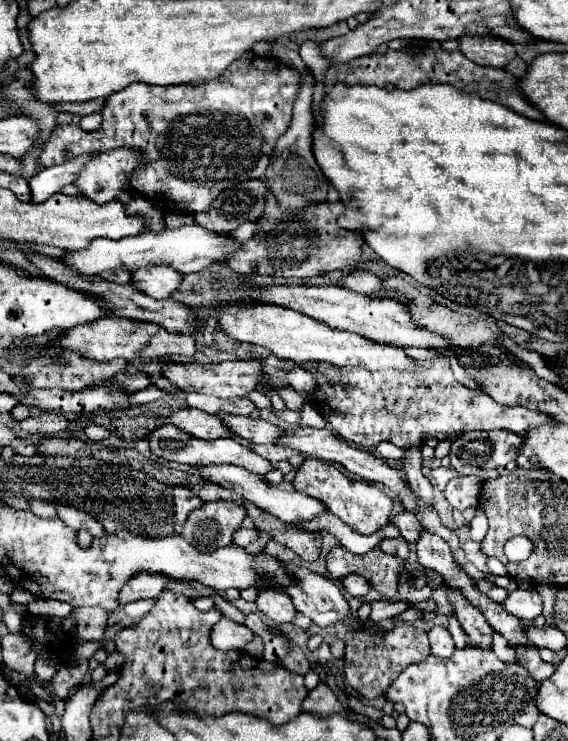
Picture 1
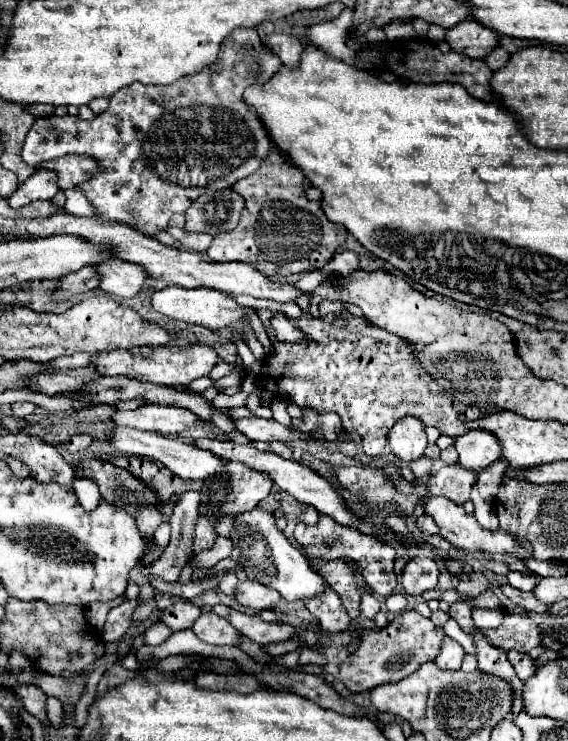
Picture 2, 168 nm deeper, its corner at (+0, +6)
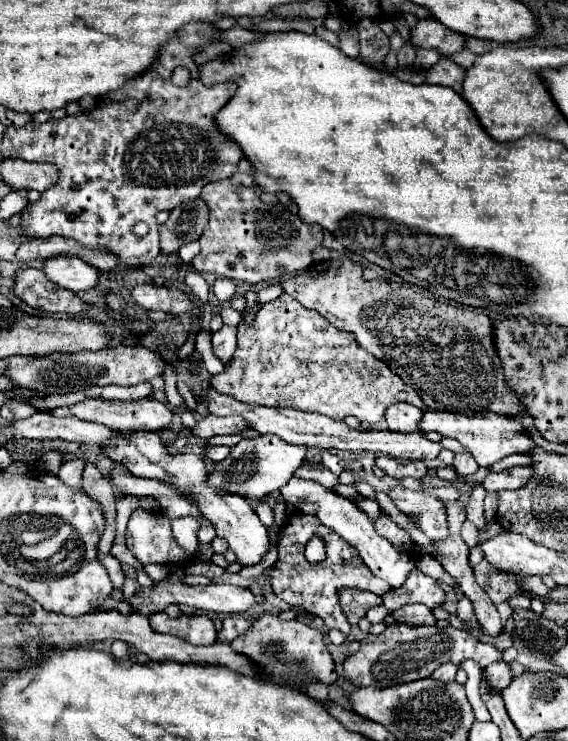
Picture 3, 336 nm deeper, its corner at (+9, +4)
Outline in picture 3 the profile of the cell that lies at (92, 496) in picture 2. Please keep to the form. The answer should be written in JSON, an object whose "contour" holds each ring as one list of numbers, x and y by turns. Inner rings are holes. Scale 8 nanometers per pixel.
{"contour":[[72,460,72,462,64,462,60,472,58,472,58,478,64,482,64,484,70,484,70,486,76,486,82,490,84,486,84,460]]}

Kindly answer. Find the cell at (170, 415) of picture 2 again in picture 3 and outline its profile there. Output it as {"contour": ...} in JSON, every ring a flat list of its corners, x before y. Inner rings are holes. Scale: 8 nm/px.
{"contour":[[144,398,138,402,114,402,114,400,86,400,86,402,78,402,74,406,68,408,56,408,52,410,54,416,74,416,80,420,88,420,88,422,98,422,104,424,108,428,114,430,136,430,136,432,150,432,150,430,162,430,168,428,174,412,168,404,152,400,152,398]]}

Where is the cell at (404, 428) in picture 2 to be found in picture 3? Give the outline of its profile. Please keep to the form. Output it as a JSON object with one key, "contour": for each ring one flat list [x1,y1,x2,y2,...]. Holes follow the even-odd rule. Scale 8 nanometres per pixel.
{"contour":[[394,404,386,410,386,422,388,422,388,430,396,430,402,434,408,434,412,430,418,430,416,422,420,422,420,410,412,404]]}

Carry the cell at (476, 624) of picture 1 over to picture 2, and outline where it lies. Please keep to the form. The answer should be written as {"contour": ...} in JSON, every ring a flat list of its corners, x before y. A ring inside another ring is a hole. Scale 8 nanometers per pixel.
{"contour":[[473,634,473,642,477,646,477,662,479,662,479,670,487,672,491,676,503,678,513,692,513,704,511,704,511,716,515,718,521,710,521,692,523,692,523,682,517,678,513,666,509,664,505,652,501,652,501,648,493,648,493,644,489,644,489,640,485,640,485,636,481,634]]}

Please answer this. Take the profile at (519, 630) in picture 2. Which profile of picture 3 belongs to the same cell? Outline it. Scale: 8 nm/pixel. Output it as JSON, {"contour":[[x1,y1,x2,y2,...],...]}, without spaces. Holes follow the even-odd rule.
{"contour":[[390,624,382,634,370,634,362,640,362,646,356,654,344,660,344,678,352,686,374,686,388,688,404,682,414,682,428,678,440,664,464,660,474,660,482,668,502,658,502,650,494,644,480,642,472,638,466,630,458,628,438,628,438,626,408,626,408,624]]}

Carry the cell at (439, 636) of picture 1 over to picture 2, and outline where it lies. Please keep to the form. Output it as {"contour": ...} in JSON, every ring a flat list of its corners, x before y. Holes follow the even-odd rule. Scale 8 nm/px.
{"contour":[[445,638,443,646,441,646,441,654,437,656,435,664,441,668,441,670,459,670,461,668,461,662,463,662,463,648,459,642,451,640,451,638]]}

